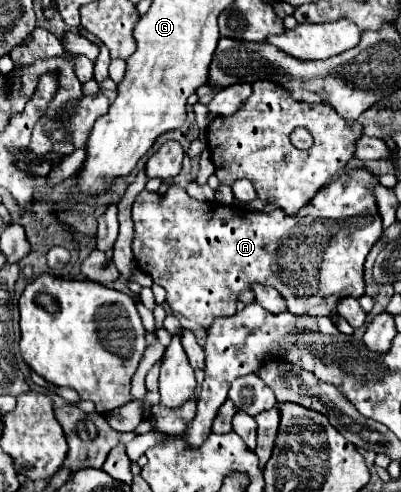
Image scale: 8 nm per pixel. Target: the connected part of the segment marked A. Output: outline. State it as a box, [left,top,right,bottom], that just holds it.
[132,167,382,329]

